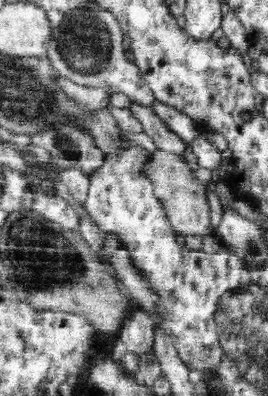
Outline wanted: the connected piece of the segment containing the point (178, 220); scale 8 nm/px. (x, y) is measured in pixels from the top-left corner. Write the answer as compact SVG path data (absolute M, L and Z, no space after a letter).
M158 150L154 153L149 170L152 171L150 175L154 181L154 193L168 214L168 221L178 234L185 238L196 237L201 240L216 235L215 229L212 227L208 197L183 157Z

